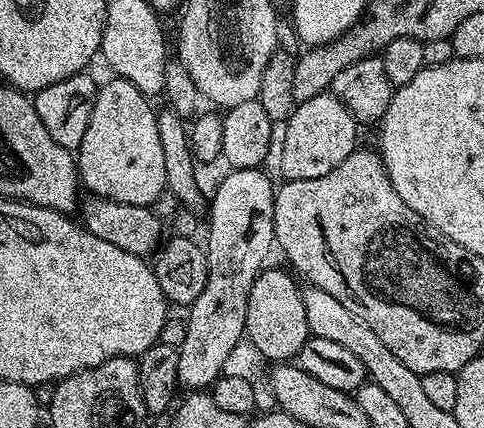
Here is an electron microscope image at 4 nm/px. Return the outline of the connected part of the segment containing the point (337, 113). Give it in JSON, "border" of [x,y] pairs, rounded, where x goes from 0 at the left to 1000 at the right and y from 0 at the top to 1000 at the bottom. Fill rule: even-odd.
{"border":[[[684,217],[663,220],[614,241],[605,264],[593,276],[583,318],[583,346],[574,388],[589,423],[636,421],[686,402],[705,376],[738,348],[740,287],[717,252]]]}

